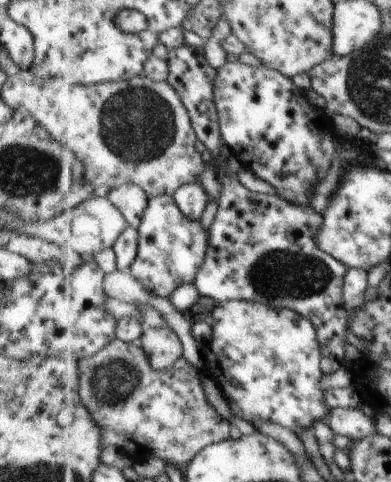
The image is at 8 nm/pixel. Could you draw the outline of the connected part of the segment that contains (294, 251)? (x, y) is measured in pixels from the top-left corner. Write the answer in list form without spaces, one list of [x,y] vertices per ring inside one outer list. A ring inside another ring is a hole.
[[[227,177],[220,208],[210,225],[210,247],[195,286],[217,303],[246,300],[288,308],[310,318],[322,344],[322,369],[334,373],[344,366],[350,313],[344,299],[347,268],[343,261],[319,248],[316,236],[324,216],[313,208],[294,205],[276,194],[248,190],[239,178]]]

